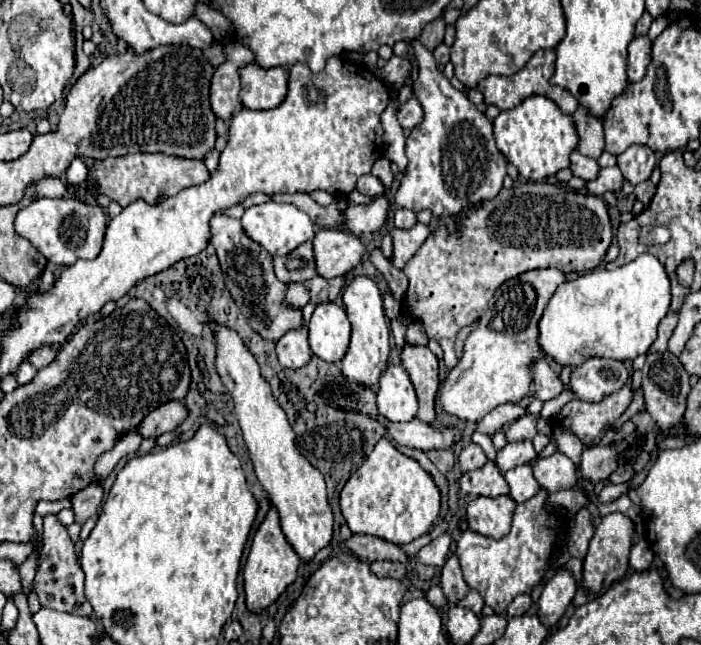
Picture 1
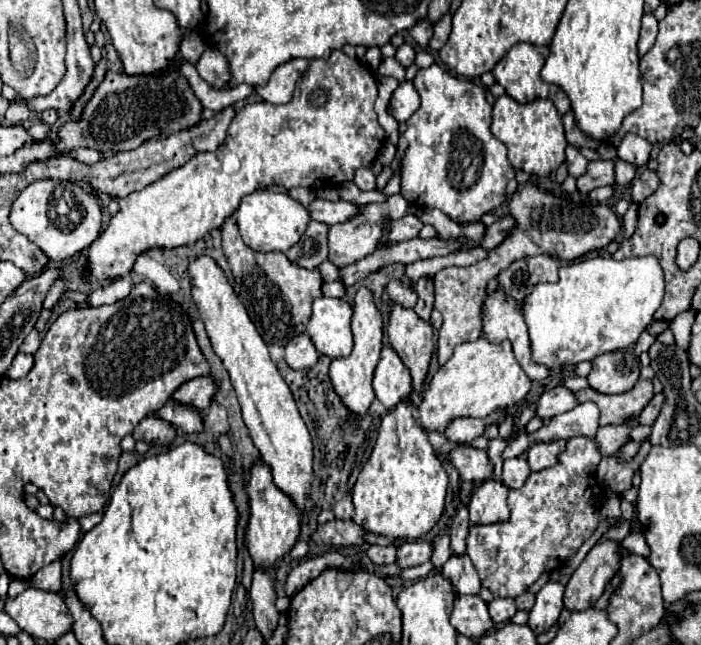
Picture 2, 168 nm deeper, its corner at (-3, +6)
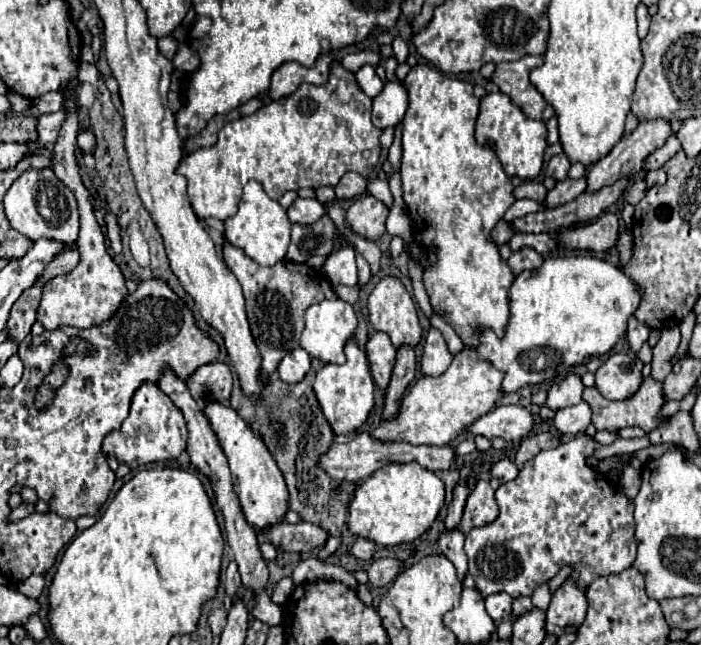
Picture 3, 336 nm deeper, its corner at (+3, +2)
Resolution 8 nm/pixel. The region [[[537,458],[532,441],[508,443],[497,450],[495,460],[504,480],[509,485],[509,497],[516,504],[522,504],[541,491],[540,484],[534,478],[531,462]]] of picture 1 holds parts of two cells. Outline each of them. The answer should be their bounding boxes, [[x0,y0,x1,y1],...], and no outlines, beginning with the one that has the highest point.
[[493,441,537,476],[503,464,541,504]]

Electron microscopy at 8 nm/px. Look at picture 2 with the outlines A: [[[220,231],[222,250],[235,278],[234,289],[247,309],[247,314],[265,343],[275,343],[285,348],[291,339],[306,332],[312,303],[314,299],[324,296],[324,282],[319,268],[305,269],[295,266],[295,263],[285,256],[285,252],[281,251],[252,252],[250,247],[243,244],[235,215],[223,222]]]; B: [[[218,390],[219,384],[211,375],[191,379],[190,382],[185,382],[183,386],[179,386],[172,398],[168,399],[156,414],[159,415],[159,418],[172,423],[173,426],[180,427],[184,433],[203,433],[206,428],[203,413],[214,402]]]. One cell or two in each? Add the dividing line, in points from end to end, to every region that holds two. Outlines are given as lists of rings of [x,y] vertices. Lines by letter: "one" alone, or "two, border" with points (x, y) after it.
A: one
B: two, border (171, 398), (178, 402), (192, 405), (202, 413)

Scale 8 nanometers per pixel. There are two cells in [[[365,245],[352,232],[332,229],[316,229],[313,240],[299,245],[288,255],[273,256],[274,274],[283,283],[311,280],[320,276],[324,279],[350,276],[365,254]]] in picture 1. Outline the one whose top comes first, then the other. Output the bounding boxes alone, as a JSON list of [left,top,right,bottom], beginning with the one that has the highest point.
[[313,229,365,279],[273,240,318,283]]

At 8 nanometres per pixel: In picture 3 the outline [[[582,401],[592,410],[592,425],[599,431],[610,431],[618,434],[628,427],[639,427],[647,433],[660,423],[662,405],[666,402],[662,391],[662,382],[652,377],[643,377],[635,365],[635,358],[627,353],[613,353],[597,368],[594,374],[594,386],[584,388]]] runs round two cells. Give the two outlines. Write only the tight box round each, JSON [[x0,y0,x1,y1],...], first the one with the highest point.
[[594,352,643,400],[582,377,666,434]]

